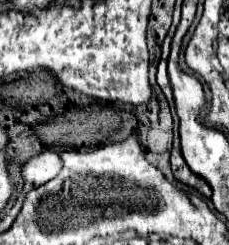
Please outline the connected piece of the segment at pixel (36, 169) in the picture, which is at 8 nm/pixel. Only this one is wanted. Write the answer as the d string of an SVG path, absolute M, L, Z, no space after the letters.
M43 151L43 153L31 157L21 169L23 193L27 193L31 187L37 187L37 185L43 185L43 183L51 181L59 171L61 171L59 153Z

